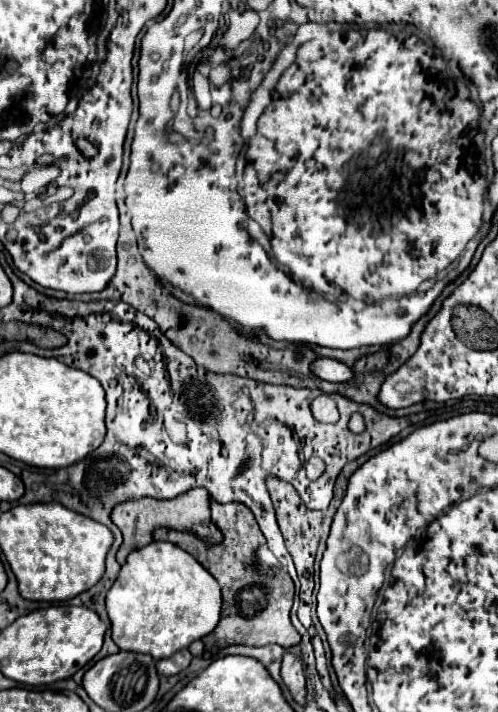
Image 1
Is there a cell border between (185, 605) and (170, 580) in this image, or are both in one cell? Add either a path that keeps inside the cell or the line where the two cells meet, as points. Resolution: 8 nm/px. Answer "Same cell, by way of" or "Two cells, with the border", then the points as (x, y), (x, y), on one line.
Same cell, by way of (185, 595)

